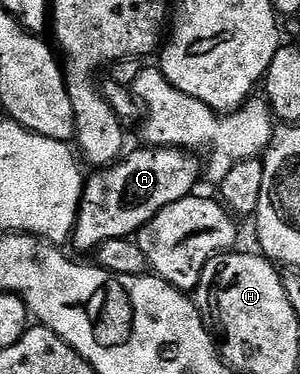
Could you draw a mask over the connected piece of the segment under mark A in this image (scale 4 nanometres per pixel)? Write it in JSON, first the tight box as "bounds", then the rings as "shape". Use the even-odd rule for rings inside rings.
{"bounds":[73,147,201,249],"shape":[[[142,147],[86,178],[79,204],[79,217],[75,220],[73,245],[79,249],[91,249],[103,245],[109,239],[131,237],[138,234],[157,211],[192,196],[195,184],[201,181],[201,161],[194,152],[166,147]]]}

